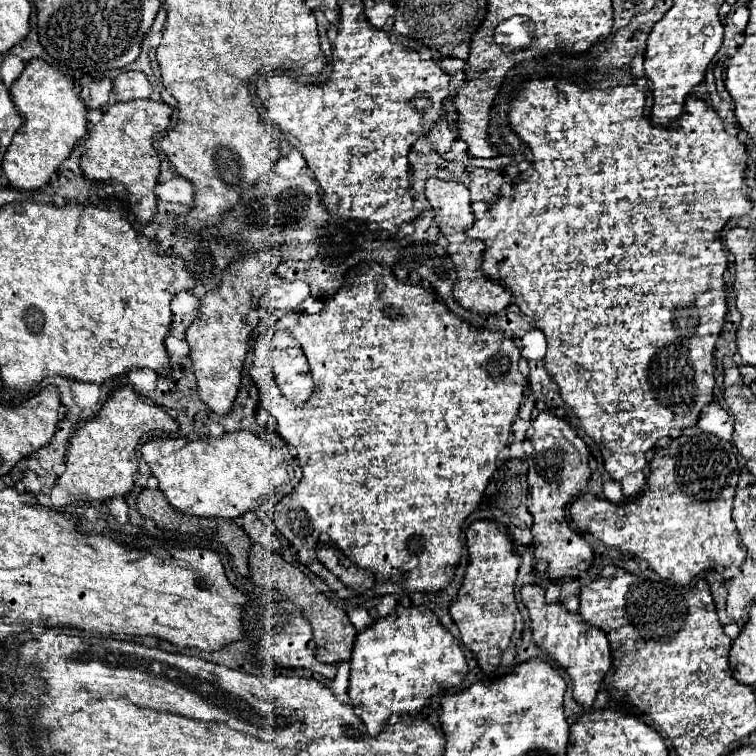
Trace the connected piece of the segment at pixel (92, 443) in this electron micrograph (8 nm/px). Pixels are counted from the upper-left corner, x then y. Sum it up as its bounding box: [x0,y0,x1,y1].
[51,385,179,507]

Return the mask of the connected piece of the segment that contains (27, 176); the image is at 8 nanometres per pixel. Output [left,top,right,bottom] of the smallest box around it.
[3,59,87,191]

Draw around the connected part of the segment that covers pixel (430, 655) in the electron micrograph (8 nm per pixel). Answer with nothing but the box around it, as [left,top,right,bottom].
[347,605,467,737]

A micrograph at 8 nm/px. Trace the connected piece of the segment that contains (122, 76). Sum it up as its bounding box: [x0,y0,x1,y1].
[113,71,151,101]

